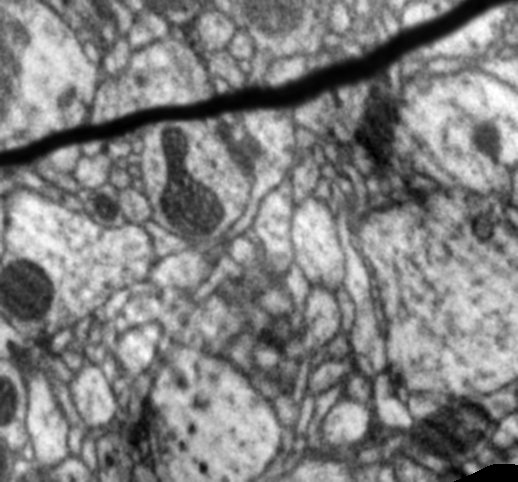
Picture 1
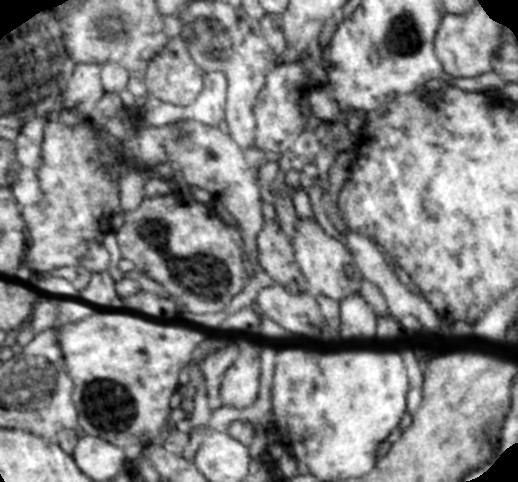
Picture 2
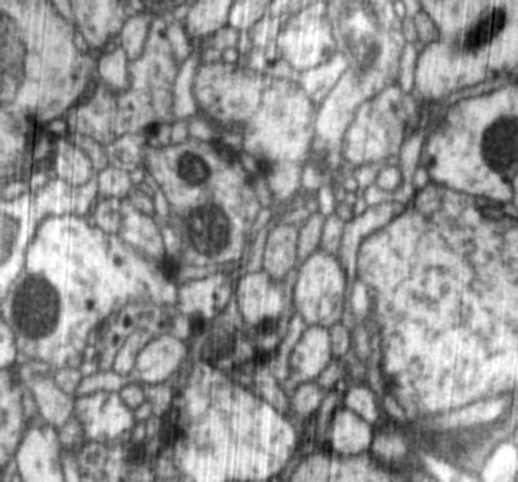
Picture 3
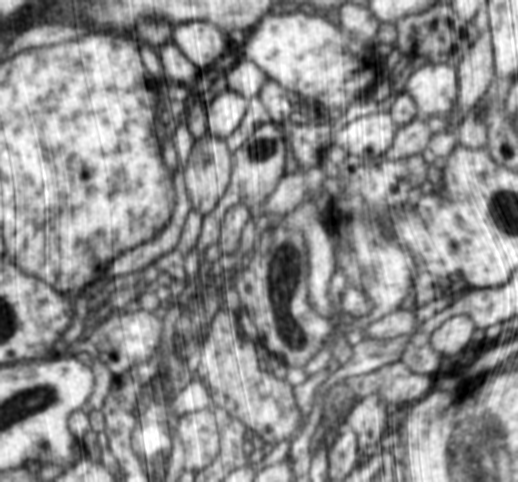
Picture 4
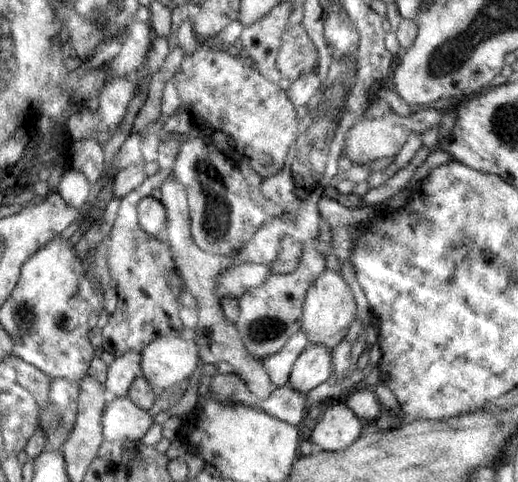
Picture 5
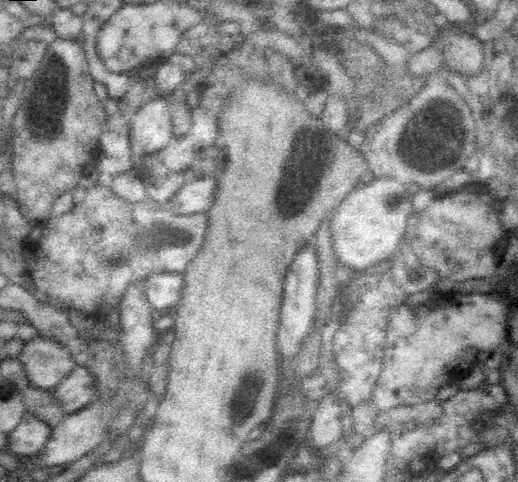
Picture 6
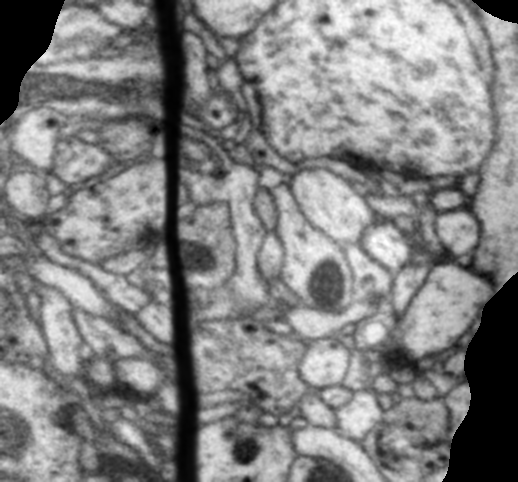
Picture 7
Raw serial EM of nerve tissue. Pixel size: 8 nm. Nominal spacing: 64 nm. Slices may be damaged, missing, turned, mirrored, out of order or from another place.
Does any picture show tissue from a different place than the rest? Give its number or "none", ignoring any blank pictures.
6

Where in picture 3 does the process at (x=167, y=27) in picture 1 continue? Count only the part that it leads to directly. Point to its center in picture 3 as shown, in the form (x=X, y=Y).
(x=133, y=34)

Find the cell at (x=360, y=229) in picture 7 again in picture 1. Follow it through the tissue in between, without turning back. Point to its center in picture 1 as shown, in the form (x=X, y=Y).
(x=317, y=247)

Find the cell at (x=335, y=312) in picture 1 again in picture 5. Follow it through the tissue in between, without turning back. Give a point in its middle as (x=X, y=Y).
(x=312, y=370)

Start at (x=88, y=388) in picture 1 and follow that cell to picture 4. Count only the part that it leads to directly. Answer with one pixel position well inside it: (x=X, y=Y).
(x=433, y=87)

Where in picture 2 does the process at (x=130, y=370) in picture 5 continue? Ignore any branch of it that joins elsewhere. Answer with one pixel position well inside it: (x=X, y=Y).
(x=215, y=363)

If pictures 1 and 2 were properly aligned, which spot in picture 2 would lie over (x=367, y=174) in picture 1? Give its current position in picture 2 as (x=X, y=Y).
(x=326, y=151)

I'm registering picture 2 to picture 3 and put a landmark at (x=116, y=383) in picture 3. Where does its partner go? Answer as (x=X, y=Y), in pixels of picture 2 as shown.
(x=220, y=423)

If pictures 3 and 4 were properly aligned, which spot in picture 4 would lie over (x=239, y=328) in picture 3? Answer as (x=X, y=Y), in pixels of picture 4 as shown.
(x=284, y=150)

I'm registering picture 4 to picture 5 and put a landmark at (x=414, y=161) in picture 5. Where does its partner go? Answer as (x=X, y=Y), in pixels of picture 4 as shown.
(x=94, y=304)

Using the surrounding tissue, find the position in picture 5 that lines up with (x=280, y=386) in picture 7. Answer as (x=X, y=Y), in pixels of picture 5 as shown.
(x=133, y=333)

